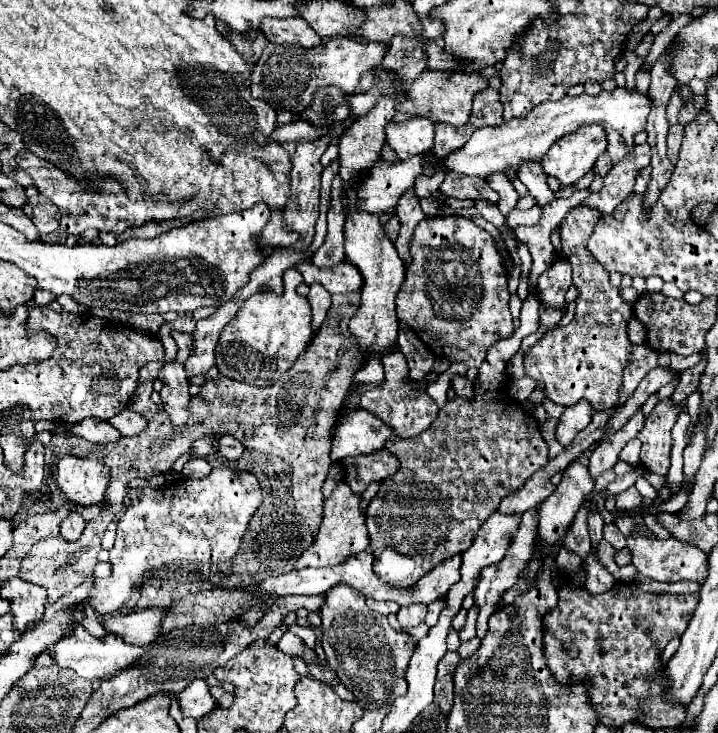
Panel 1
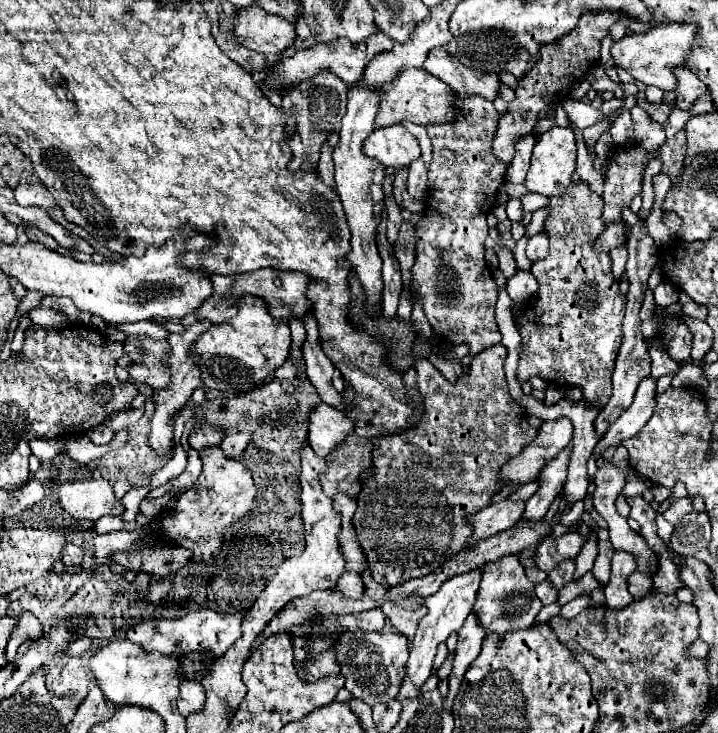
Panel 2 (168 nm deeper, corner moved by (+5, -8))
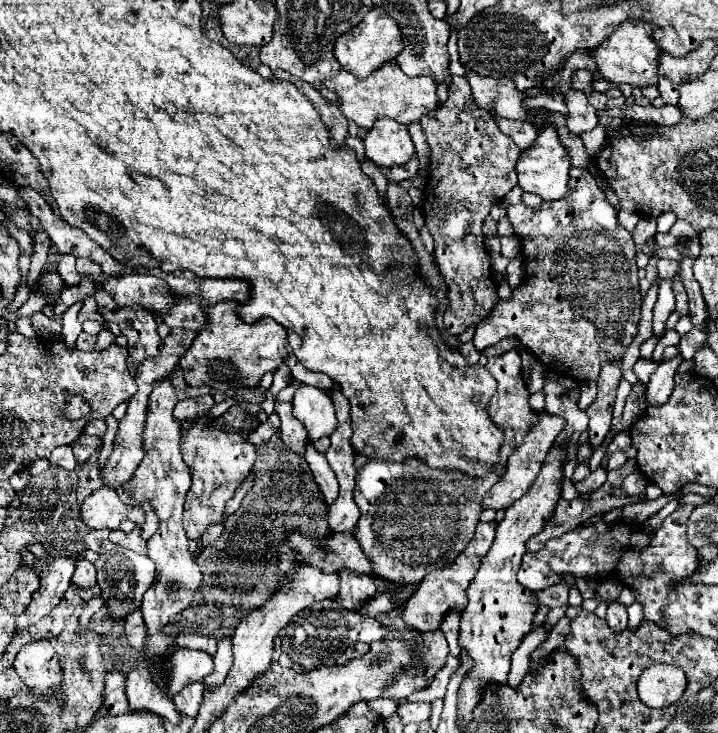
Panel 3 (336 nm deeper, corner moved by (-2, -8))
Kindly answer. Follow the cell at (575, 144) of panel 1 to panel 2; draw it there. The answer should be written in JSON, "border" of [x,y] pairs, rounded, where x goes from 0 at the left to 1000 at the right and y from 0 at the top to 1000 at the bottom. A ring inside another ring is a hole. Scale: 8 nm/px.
{"border":[[[772,172],[769,177],[752,183],[747,188],[747,199],[741,207],[741,226],[735,232],[730,254],[738,262],[760,265],[760,267],[783,267],[794,254],[794,240],[802,235],[802,186],[797,175]]]}

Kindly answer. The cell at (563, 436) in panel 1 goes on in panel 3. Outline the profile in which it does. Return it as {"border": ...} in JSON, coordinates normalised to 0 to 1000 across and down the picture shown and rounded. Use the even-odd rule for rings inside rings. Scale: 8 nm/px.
{"border":[[[762,562],[751,565],[748,578],[742,578],[742,584],[737,584],[737,589],[728,598],[728,606],[709,622],[703,649],[675,674],[673,696],[678,696],[678,693],[684,693],[684,696],[703,696],[703,693],[709,693],[717,682],[723,682],[737,668],[740,658],[745,655],[745,649],[753,641],[753,633],[756,633],[762,617],[767,614],[767,606],[773,603],[773,598],[784,587],[784,581],[787,581],[787,573],[779,570],[779,568],[767,568]]]}

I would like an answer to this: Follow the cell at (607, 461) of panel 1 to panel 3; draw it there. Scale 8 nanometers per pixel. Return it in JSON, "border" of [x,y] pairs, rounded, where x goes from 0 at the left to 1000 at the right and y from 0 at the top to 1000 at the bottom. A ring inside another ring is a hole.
{"border":[[[948,483],[940,488],[923,491],[918,502],[907,510],[907,518],[901,524],[901,554],[918,554],[932,546],[937,532],[937,513],[943,510],[943,502],[951,491],[954,488]]]}

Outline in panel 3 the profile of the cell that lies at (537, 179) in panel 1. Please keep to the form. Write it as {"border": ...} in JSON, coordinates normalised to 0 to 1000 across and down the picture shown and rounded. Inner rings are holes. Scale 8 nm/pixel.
{"border":[[[681,147],[684,158],[689,158],[692,169],[695,169],[695,177],[703,180],[726,205],[734,205],[742,194],[745,194],[745,186],[751,183],[751,177],[734,166],[720,166],[720,164],[703,164],[698,158],[689,156],[687,147]]]}

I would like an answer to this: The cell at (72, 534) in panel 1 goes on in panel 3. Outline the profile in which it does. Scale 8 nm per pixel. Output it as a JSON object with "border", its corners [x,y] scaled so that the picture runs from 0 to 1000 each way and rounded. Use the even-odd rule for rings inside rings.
{"border":[[[110,764],[102,783],[102,797],[110,802],[132,799],[132,772],[124,764]]]}

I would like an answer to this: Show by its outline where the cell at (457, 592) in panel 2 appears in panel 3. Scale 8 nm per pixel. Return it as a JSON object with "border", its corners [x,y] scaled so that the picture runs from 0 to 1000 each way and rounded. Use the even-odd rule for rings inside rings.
{"border":[[[628,835],[620,840],[620,846],[614,851],[614,862],[617,862],[625,880],[625,891],[634,896],[639,896],[642,889],[638,879],[641,842],[641,835]]]}

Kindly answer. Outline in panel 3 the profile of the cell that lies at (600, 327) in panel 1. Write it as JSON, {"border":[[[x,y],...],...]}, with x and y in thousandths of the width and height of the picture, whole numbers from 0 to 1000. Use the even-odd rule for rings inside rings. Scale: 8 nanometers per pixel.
{"border":[[[795,229],[795,259],[790,259],[790,267],[784,267],[784,273],[776,273],[776,276],[756,276],[753,281],[748,284],[737,284],[723,276],[723,278],[714,278],[706,284],[706,297],[714,308],[714,317],[726,325],[726,347],[728,347],[728,363],[731,363],[731,377],[728,377],[728,385],[714,396],[712,407],[709,409],[695,409],[695,415],[689,415],[684,431],[678,437],[673,437],[667,445],[664,445],[664,453],[659,458],[659,469],[664,477],[675,477],[678,472],[687,472],[695,467],[695,461],[720,461],[731,475],[737,475],[753,494],[756,499],[765,505],[765,508],[776,508],[781,513],[795,513],[801,518],[831,518],[834,513],[834,502],[837,502],[837,494],[845,494],[845,491],[862,491],[868,488],[870,483],[870,475],[879,464],[870,467],[870,458],[873,453],[887,453],[887,439],[882,434],[893,434],[893,412],[896,412],[896,404],[890,398],[890,379],[887,379],[887,341],[884,341],[884,333],[882,333],[882,325],[879,319],[859,303],[859,289],[857,284],[845,276],[840,259],[831,254],[829,243],[823,240],[823,235],[818,229]]]}

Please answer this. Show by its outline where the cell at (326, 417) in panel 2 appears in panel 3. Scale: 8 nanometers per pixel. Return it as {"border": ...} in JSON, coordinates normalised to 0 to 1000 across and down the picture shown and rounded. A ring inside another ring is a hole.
{"border":[[[419,524],[411,532],[405,551],[408,568],[425,581],[428,595],[433,595],[436,603],[467,587],[469,581],[467,557],[461,543],[450,532],[430,524]]]}

